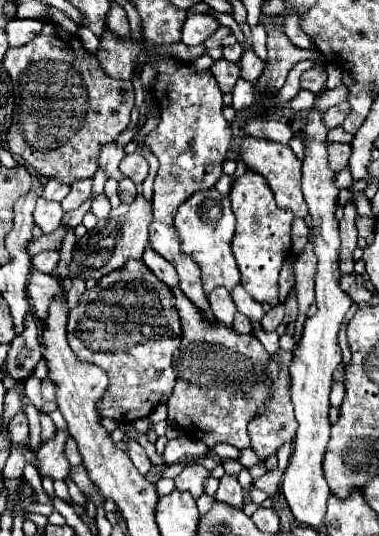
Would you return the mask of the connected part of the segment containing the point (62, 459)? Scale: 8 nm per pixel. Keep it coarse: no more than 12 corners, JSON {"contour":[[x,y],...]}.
{"contour":[[68,431],[42,443],[38,469],[54,479],[68,477],[64,455]]}

